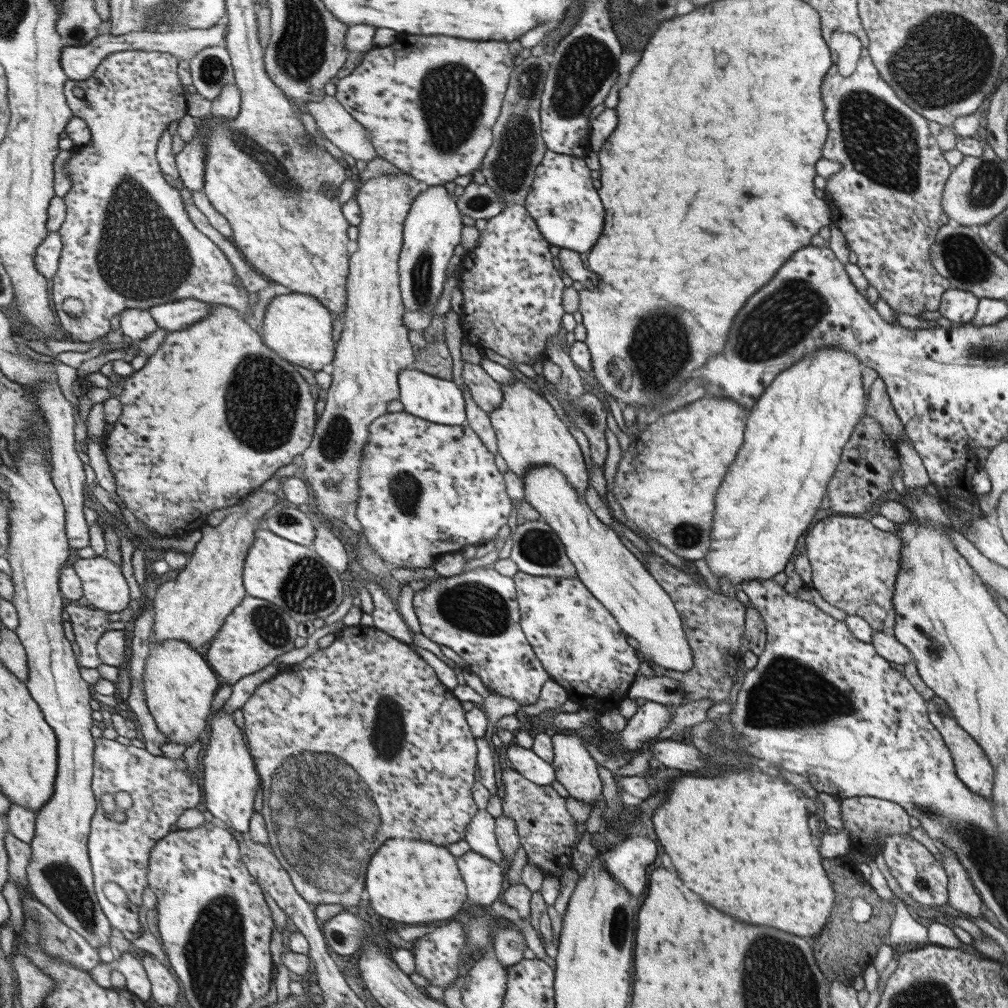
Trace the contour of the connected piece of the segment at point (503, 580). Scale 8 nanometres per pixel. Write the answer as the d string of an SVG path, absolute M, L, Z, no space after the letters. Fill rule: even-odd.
M491 566L488 567L477 567L474 570L462 572L459 575L453 577L442 577L436 581L431 581L430 585L424 589L418 590L414 593L413 607L415 613L420 621L420 627L422 628L422 635L430 640L433 640L436 644L446 646L453 650L458 656L460 656L465 662L466 666L477 674L482 680L484 686L493 694L498 694L503 697L507 697L520 702L522 705L534 704L541 696L541 690L544 683L551 680L550 672L543 667L540 663L538 656L533 652L532 646L528 643L524 632L520 626L520 609L519 602L517 601L517 590L513 578L508 575L500 574L499 571L494 570Z

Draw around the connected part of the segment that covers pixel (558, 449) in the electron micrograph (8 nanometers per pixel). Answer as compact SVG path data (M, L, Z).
M517 379L512 384L501 384L502 404L489 413L489 420L498 443L498 452L506 461L508 468L517 476L524 478L532 468L552 465L563 471L570 483L580 494L588 488L588 472L582 452L568 432L566 424L556 416L554 408L530 386Z

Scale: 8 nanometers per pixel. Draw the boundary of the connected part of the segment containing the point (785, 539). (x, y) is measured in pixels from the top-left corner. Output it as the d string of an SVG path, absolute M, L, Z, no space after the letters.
M822 348L783 370L749 410L742 448L716 494L712 544L704 558L712 574L728 578L739 588L743 581L772 579L786 568L794 544L810 528L843 448L864 414L866 392L860 366L862 361L853 352Z

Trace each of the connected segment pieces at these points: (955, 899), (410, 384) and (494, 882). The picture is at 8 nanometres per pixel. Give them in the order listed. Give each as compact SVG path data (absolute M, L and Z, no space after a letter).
M937 843L938 849L942 854L943 866L947 869L947 877L950 879L950 901L948 904L952 912L961 916L961 913L967 914L967 916L982 916L980 908L982 908L982 901L978 895L975 886L970 880L968 871L960 864L957 856L953 853L953 850L947 848L947 846Z
M406 368L399 374L399 383L400 402L408 414L440 425L458 426L458 424L466 424L467 403L465 398L462 398L462 390L454 384L454 381L450 382L450 379L440 380L440 378L436 378L435 375L425 371Z
M470 850L458 857L458 865L464 882L468 885L468 902L474 904L477 909L479 905L488 906L488 904L492 904L502 894L504 876L502 876L502 870L500 870L498 863L492 862L492 859Z

